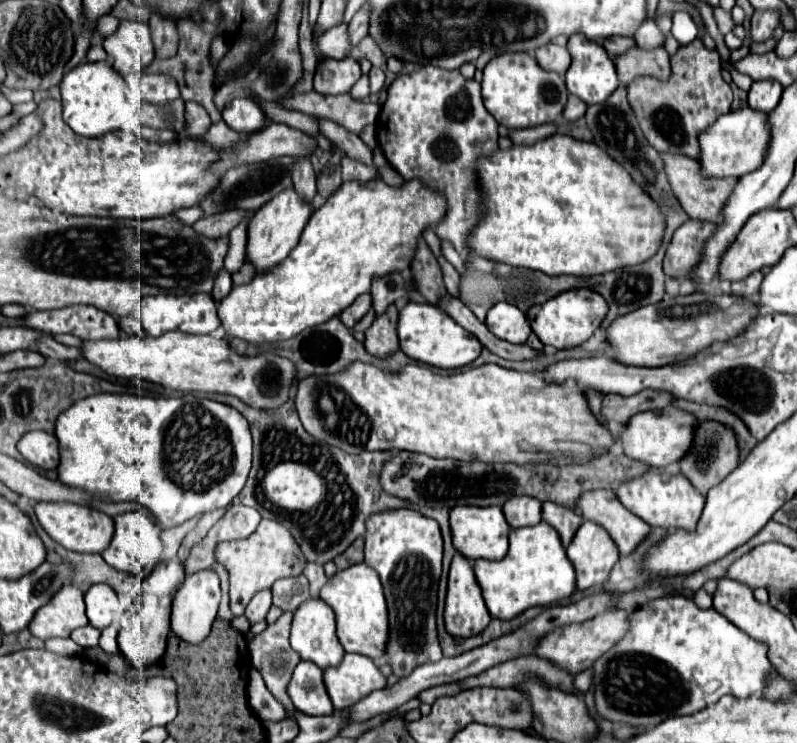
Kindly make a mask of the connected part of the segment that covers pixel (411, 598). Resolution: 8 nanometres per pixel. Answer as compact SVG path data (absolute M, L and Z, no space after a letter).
M411 509L375 513L367 519L365 563L373 567L383 585L389 611L389 641L385 647L393 675L407 677L423 663L443 657L437 637L437 589L441 577L443 537L439 523Z

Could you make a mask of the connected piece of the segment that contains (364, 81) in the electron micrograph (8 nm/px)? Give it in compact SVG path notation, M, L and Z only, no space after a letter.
M363 74L357 83L355 83L352 87L349 94L353 99L362 99L363 96L368 96L370 94L368 75Z

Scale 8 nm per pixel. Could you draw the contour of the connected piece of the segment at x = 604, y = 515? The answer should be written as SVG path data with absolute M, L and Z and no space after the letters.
M593 489L593 491L585 491L577 497L577 509L583 513L583 519L595 521L601 527L605 527L611 535L611 539L617 543L619 553L621 555L629 555L649 533L649 525L645 521L641 521L639 517L635 517L629 509L625 509L621 505L621 501L615 497L615 493L611 489Z

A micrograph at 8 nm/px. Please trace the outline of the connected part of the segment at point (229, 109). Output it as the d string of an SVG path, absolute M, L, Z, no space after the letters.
M233 99L223 109L223 121L239 133L255 133L265 127L265 113L251 99Z

